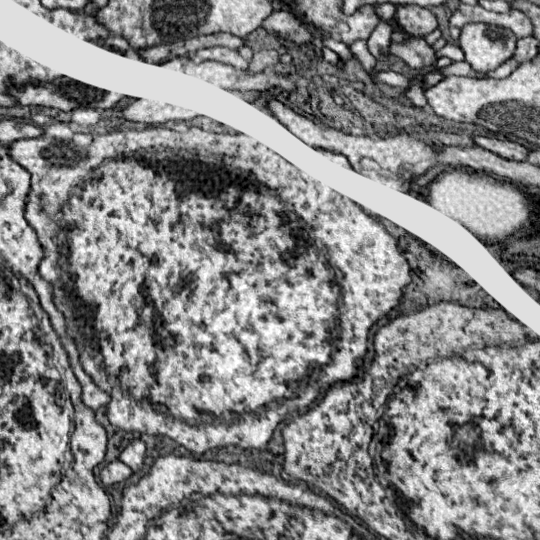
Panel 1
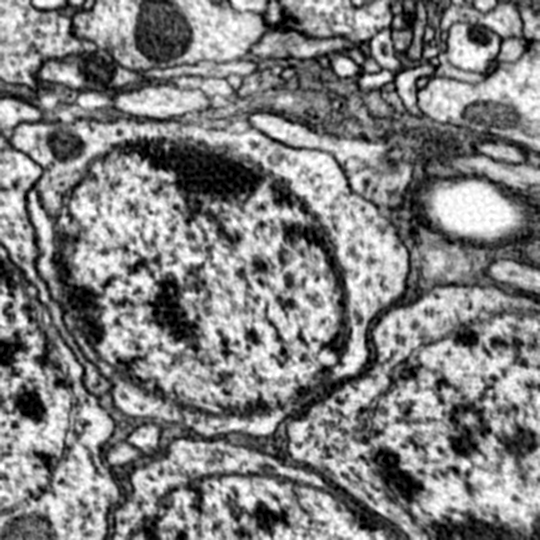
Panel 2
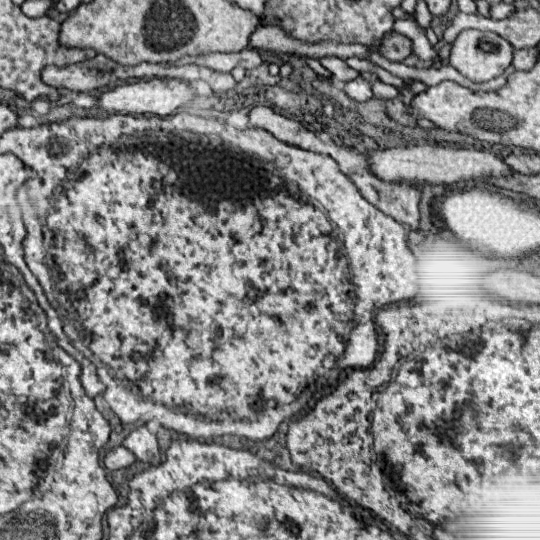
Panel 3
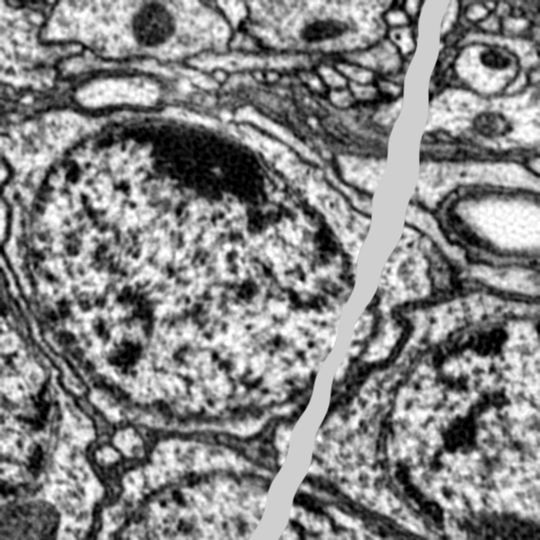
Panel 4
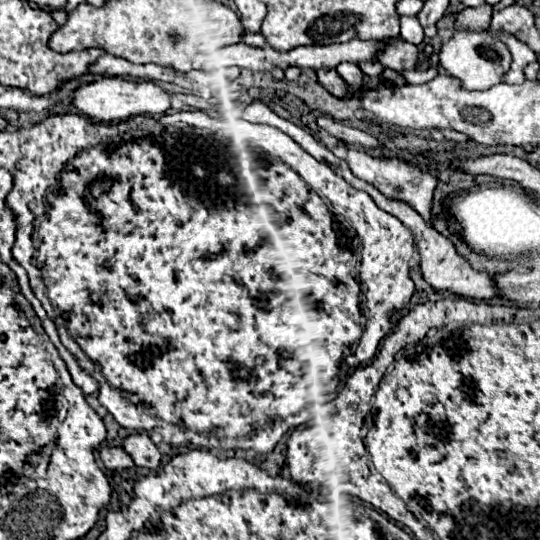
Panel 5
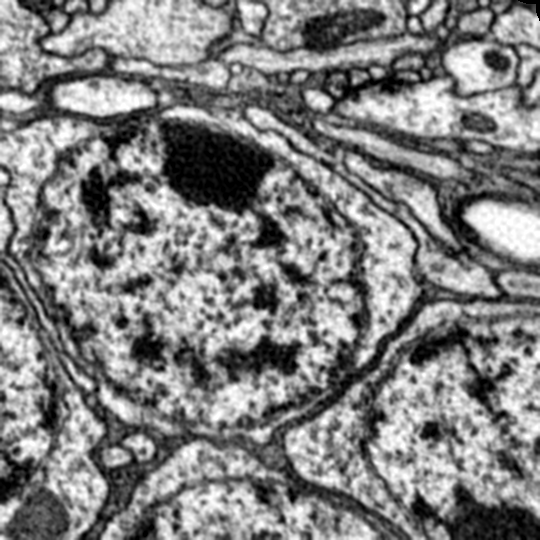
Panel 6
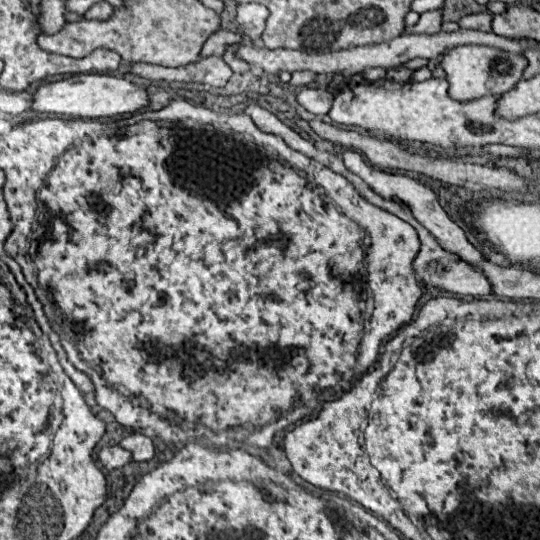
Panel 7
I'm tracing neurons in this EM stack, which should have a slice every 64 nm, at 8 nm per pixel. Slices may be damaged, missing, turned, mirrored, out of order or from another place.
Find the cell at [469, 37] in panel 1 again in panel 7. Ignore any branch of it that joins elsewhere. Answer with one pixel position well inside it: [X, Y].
[477, 70]

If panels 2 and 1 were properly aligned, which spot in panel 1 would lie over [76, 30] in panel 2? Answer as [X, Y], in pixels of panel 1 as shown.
[86, 25]

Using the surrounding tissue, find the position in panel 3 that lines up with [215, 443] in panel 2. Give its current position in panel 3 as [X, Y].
[210, 446]

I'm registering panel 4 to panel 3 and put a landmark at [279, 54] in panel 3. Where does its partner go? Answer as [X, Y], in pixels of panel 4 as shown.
[262, 58]

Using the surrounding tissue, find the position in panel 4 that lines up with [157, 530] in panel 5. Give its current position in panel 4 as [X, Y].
[143, 518]

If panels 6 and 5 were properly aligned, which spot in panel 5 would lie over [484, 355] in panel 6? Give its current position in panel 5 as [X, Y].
[470, 357]

